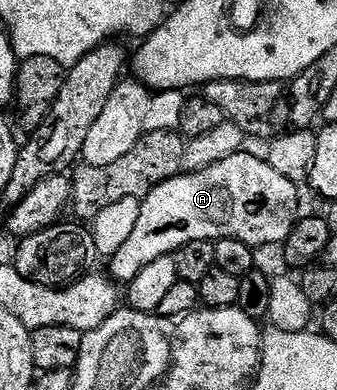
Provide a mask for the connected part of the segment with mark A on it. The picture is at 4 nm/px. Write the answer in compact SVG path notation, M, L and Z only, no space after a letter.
M239 153L232 157L224 157L224 161L216 161L208 169L177 175L156 185L156 189L147 193L142 200L140 217L132 229L132 234L128 236L128 241L124 241L124 245L120 245L120 249L116 249L116 253L109 256L109 278L115 284L128 285L144 265L152 265L152 261L160 257L173 255L184 245L188 245L188 241L235 239L244 241L249 247L255 249L266 247L269 243L275 245L285 243L300 215L299 188L292 181L288 181L288 177L280 177L280 173L276 173L276 169L272 169L272 165L268 165L261 154L246 154Z

